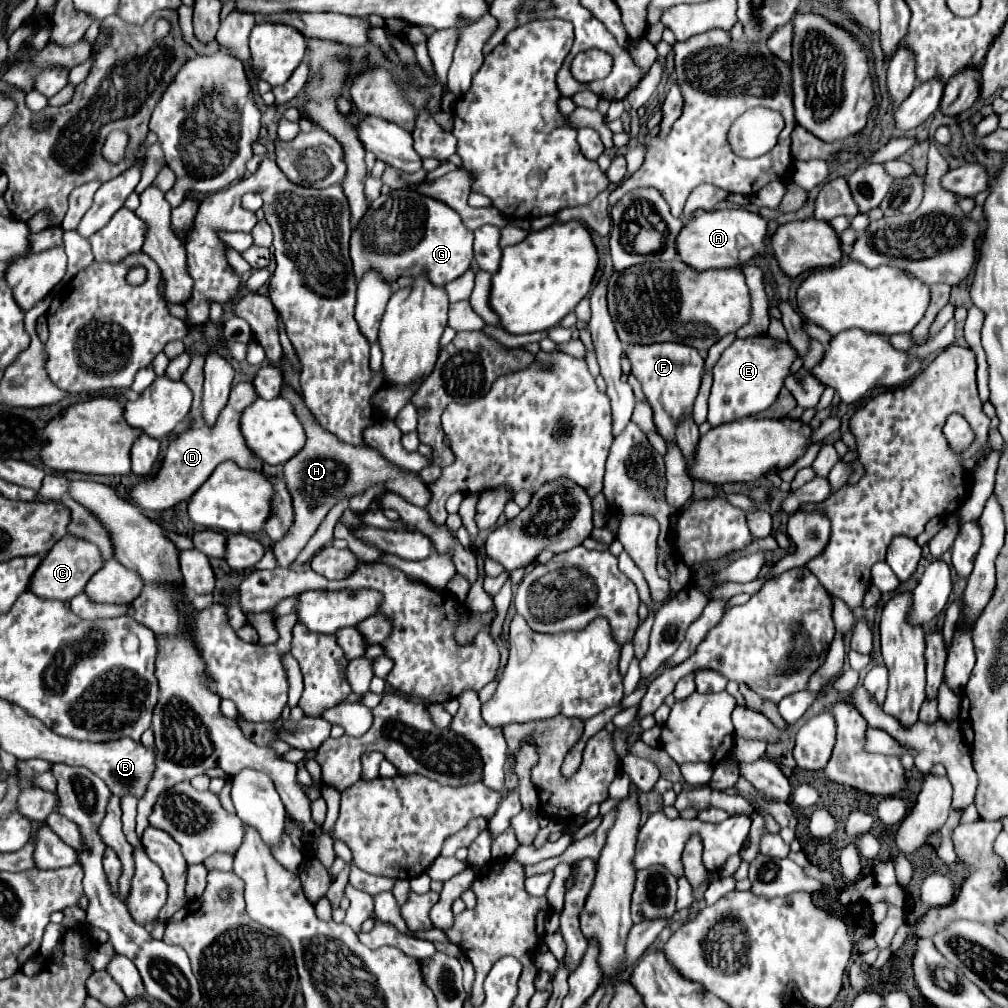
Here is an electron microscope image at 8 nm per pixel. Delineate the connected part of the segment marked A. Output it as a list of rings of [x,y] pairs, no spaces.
[[[746,209],[724,211],[696,211],[692,223],[684,225],[678,237],[678,255],[696,271],[730,269],[748,263],[756,255],[768,253],[768,223],[762,215]]]

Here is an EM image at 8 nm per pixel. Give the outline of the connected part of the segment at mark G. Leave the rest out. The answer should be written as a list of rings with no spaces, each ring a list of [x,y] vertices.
[[[396,189],[374,199],[356,229],[352,229],[352,269],[356,281],[362,281],[368,271],[376,271],[386,283],[394,283],[398,277],[424,275],[430,283],[444,287],[470,269],[472,239],[472,231],[462,225],[448,205],[410,189]]]

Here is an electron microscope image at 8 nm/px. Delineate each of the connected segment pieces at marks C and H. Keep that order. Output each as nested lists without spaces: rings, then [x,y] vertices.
[[[66,535],[44,557],[44,561],[40,563],[40,569],[36,569],[36,577],[32,577],[32,589],[28,589],[28,591],[36,593],[38,597],[44,597],[44,599],[70,601],[74,595],[84,591],[84,587],[90,581],[90,577],[102,565],[104,565],[104,559],[102,559],[100,549],[96,545],[92,545],[86,539],[80,539],[80,537],[74,537],[74,535]]]
[[[284,385],[282,397],[288,397],[296,405],[296,413],[300,413],[300,419],[304,421],[308,441],[306,441],[304,449],[296,457],[292,457],[292,461],[288,461],[284,465],[284,479],[286,479],[288,491],[292,493],[292,501],[294,501],[294,507],[296,507],[296,517],[294,517],[294,525],[292,525],[288,537],[280,543],[274,543],[274,547],[272,547],[278,567],[290,567],[296,561],[298,553],[306,547],[310,537],[318,531],[318,527],[320,527],[322,519],[326,517],[326,513],[340,499],[344,499],[346,495],[356,495],[356,493],[364,491],[370,485],[386,483],[388,491],[404,495],[406,501],[410,501],[418,507],[426,507],[426,503],[430,501],[428,487],[424,485],[424,481],[418,475],[406,473],[398,465],[392,465],[390,461],[386,461],[374,449],[360,447],[360,445],[354,447],[354,445],[342,443],[338,437],[334,437],[332,433],[328,433],[326,429],[322,429],[316,423],[316,419],[312,417],[312,413],[306,409],[306,405],[294,393],[292,387]]]

